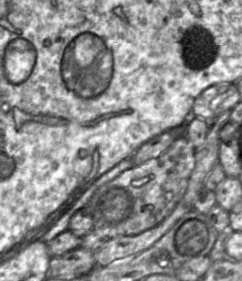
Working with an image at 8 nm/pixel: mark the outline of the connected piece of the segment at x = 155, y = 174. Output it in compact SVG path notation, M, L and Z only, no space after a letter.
M179 134L160 156L134 165L101 185L87 204L93 218L93 228L113 238L137 235L164 221L187 190L195 166L195 151L186 136Z

